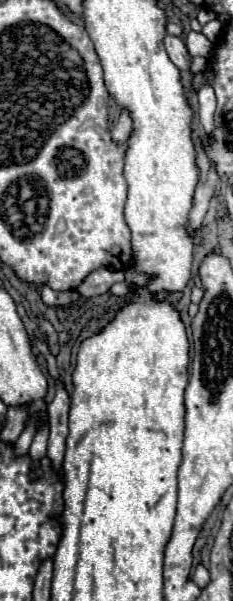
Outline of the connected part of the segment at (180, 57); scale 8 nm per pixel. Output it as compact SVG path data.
M167 34L167 36L165 36L165 40L163 40L163 44L165 44L165 50L167 50L167 54L169 54L171 62L173 62L177 68L187 70L187 68L189 68L189 64L191 64L191 56L189 56L189 52L187 52L187 48L185 48L183 40L181 40L179 36Z

